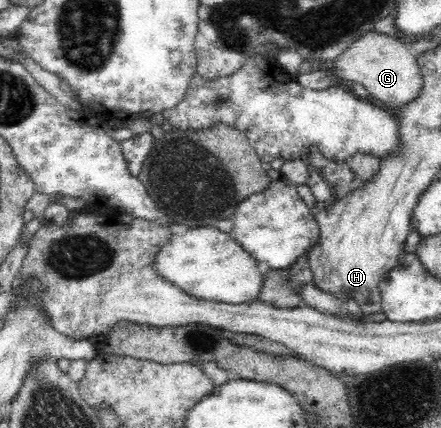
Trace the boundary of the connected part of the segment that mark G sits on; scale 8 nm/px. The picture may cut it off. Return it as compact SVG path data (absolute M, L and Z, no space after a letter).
M374 30L363 32L332 62L339 82L355 81L363 85L373 103L385 109L398 109L404 103L410 103L422 91L422 74L417 56L411 47L388 34L380 35Z

